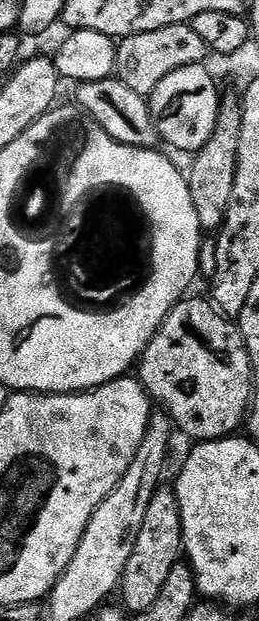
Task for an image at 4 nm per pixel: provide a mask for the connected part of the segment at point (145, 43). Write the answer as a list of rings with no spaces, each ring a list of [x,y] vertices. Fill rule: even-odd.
[[[190,23],[165,25],[161,29],[153,29],[153,33],[137,33],[133,37],[118,40],[115,49],[115,74],[133,93],[149,97],[169,77],[169,73],[177,73],[177,69],[198,67],[208,56],[205,41],[197,33],[193,33]]]

